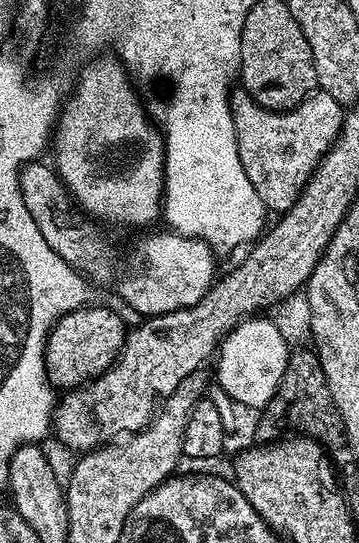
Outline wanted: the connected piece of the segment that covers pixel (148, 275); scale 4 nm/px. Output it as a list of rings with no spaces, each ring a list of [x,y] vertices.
[[[43,162],[26,164],[20,170],[19,184],[25,209],[29,209],[29,217],[37,221],[37,229],[41,229],[45,245],[49,245],[49,249],[53,249],[61,261],[75,268],[92,284],[100,283],[107,287],[111,283],[112,289],[133,310],[140,311],[143,317],[192,307],[205,297],[217,278],[217,255],[204,239],[185,237],[170,229],[152,230],[140,234],[143,236],[136,241],[132,251],[118,255],[111,248],[110,241],[103,236],[104,228],[90,215],[79,210],[67,192],[67,186],[59,178],[59,172],[50,162]]]

